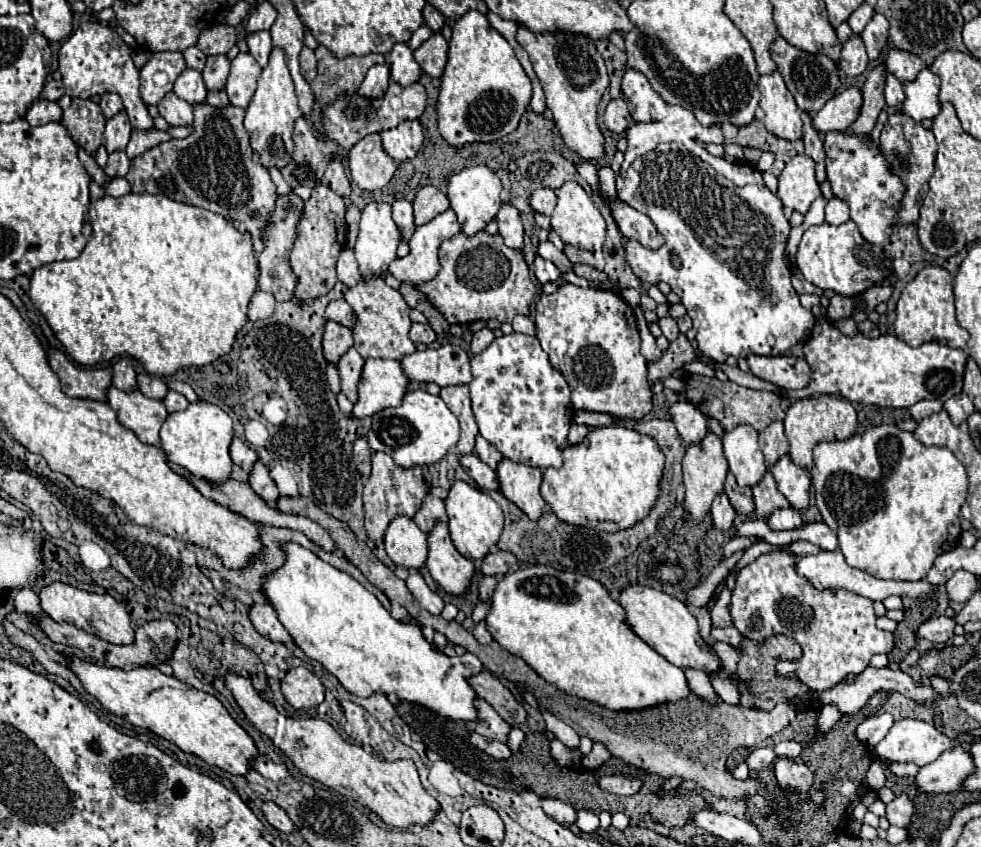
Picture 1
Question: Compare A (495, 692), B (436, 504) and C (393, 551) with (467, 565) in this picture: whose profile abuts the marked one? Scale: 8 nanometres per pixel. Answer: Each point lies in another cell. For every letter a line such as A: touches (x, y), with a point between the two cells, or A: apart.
A: apart
B: touches (436, 523)
C: touches (427, 550)

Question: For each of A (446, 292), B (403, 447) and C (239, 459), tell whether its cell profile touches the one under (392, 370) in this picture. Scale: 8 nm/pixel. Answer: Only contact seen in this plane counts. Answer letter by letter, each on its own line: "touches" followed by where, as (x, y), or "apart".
A: apart
B: touches (390, 406)
C: apart

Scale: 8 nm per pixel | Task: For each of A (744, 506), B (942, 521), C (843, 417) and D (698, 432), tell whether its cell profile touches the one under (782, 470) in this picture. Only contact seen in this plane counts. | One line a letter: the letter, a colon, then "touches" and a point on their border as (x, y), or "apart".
A: apart
B: touches (809, 477)
C: touches (797, 465)
D: apart

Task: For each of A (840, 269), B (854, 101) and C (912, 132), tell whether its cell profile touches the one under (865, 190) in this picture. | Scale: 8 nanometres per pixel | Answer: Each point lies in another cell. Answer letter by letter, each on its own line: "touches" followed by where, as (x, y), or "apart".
A: touches (861, 234)
B: touches (833, 131)
C: touches (898, 176)

